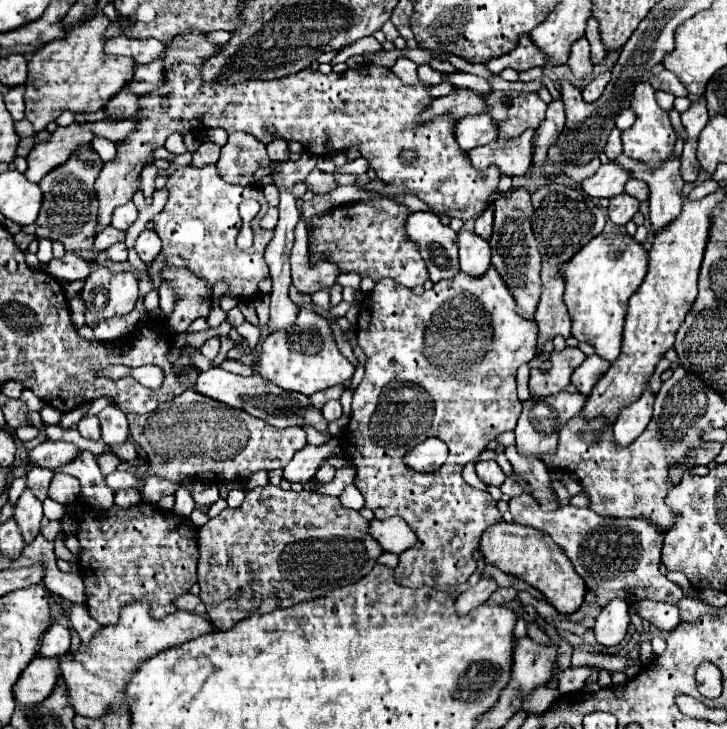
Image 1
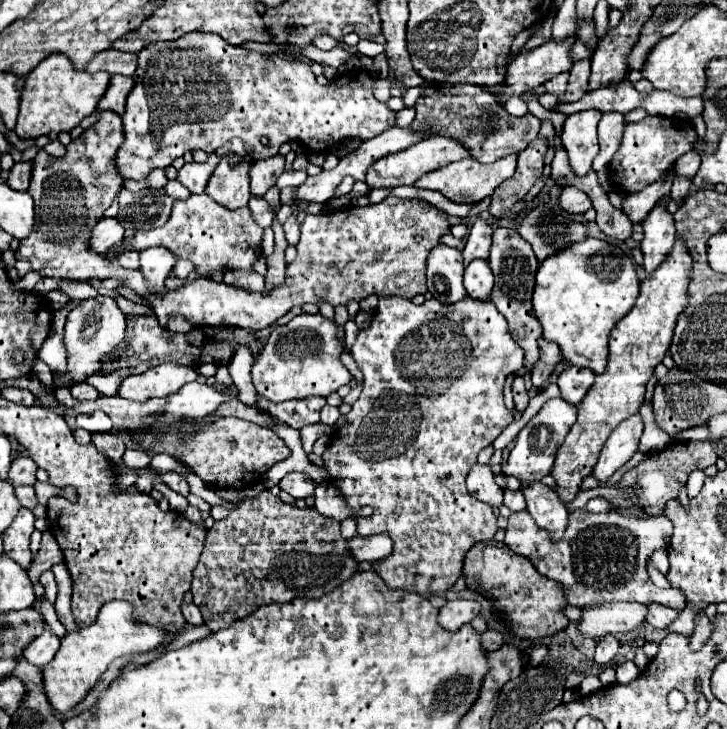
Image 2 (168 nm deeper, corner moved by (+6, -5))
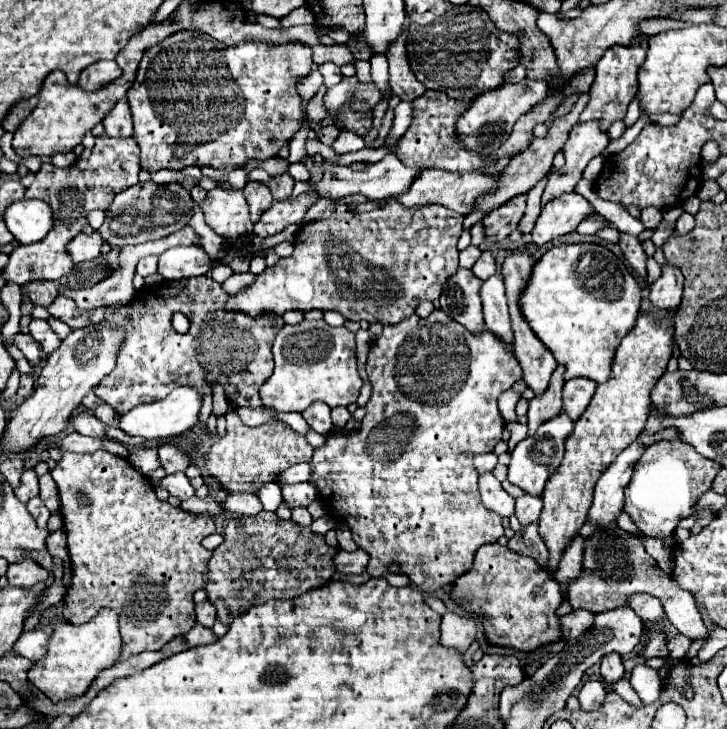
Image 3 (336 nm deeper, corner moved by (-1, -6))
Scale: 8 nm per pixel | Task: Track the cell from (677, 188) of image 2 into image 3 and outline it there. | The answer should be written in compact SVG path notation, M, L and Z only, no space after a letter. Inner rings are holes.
M683 213L681 217L679 217L679 221L677 221L677 227L675 227L675 233L677 235L687 235L689 231L693 229L693 215L689 215L689 213Z

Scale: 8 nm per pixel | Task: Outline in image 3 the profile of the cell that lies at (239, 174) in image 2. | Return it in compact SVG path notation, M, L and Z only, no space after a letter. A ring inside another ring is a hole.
M211 189L199 207L203 209L205 223L233 245L241 245L245 237L253 233L247 201L243 199L241 189Z

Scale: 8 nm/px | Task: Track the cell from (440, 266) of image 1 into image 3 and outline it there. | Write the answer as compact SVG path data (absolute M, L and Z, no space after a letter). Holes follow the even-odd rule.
M459 269L451 279L447 279L441 293L441 309L457 323L461 323L471 333L481 333L485 329L483 305L479 297L483 281L469 269Z

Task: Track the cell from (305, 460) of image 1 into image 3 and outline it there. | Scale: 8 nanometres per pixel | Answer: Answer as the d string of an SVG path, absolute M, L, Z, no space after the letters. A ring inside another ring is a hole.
M311 483L283 485L283 501L289 505L289 509L307 507L315 499L317 499L317 491L315 487L311 487Z

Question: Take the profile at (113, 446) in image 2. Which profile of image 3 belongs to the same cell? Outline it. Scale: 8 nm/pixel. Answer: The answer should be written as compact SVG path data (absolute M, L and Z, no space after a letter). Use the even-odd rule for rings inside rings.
M77 413L71 417L71 423L75 427L77 433L81 435L89 435L89 437L95 437L95 439L103 439L105 435L105 423L101 423L93 413Z

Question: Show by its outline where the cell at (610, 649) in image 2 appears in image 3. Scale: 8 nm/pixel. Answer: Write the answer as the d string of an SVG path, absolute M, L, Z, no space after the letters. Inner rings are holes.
M605 655L601 659L601 677L607 685L617 683L619 679L623 679L623 663L621 663L621 655Z

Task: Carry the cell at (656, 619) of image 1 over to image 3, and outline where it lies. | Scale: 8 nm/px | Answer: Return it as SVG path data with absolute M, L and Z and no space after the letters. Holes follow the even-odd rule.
M571 611L569 615L561 617L561 631L563 631L563 639L571 637L579 637L587 627L591 627L591 619L595 615L587 613L587 611Z

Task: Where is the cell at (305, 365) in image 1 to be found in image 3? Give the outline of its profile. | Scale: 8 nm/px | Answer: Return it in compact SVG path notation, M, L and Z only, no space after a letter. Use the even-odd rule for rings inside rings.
M323 319L285 325L273 341L273 357L273 375L259 389L265 407L301 413L315 401L323 401L333 409L347 407L359 397L363 383L355 363L355 333L347 327L331 327Z

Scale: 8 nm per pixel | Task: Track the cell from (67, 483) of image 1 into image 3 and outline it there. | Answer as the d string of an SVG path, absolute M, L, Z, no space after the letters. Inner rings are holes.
M49 473L43 475L43 477L39 477L39 487L41 487L39 497L41 497L43 503L47 505L47 509L49 509L51 513L55 513L55 511L59 509L59 491L57 491L55 481L51 479Z

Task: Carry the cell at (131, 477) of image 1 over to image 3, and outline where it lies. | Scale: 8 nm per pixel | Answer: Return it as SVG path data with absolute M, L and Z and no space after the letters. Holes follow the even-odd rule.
M181 471L173 473L173 475L167 475L159 483L153 483L153 487L163 487L163 489L167 489L171 495L175 495L179 499L189 499L189 497L195 495L193 485L189 483L189 479L185 477L185 473L181 473Z

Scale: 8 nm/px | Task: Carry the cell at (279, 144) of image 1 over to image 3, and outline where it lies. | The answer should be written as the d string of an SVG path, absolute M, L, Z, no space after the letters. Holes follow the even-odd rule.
M249 181L245 185L245 189L243 189L243 195L245 195L247 205L249 205L251 223L257 223L257 219L261 217L261 213L271 207L273 195L271 195L269 187L265 183L259 183L259 181Z

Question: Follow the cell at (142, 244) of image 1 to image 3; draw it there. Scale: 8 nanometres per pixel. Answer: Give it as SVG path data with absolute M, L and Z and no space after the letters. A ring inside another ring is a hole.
M197 245L171 247L159 255L159 275L163 279L185 279L201 277L211 271L213 259Z

